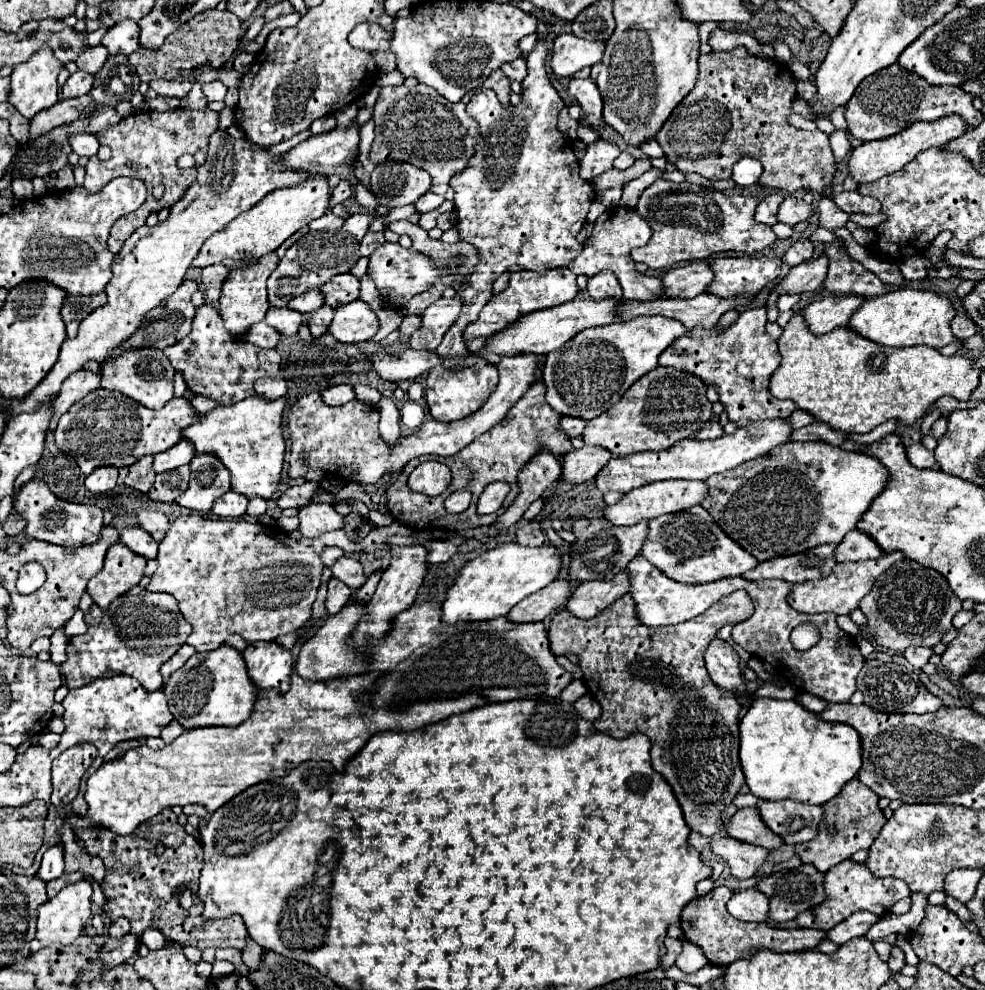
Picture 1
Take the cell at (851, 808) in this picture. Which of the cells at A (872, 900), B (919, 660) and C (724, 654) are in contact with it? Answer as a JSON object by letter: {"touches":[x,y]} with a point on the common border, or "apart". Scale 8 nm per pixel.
{"A":{"touches":[837,864]},"B":"apart","C":"apart"}

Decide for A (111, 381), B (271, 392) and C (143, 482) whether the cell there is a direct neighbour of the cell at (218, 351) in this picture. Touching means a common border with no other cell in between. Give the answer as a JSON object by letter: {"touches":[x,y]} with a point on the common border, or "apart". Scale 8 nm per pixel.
{"A":{"touches":[169,361]},"B":{"touches":[262,379]},"C":"apart"}

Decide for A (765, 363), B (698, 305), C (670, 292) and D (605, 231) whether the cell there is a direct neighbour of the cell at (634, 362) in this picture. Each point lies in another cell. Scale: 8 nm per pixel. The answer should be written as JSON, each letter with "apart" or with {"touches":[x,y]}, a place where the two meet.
{"A":{"touches":[669,345]},"B":{"touches":[656,315]},"C":"apart","D":"apart"}

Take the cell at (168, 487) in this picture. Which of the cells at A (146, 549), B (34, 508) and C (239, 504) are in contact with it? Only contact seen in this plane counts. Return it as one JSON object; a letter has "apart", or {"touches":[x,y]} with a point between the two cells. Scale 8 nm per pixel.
{"A":"apart","B":"apart","C":"apart"}

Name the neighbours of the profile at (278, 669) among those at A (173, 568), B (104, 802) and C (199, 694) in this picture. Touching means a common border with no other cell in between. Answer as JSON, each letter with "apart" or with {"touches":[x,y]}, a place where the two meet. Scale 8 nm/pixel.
{"A":{"touches":[259,641]},"B":{"touches":[277,689]},"C":{"touches":[247,672]}}

